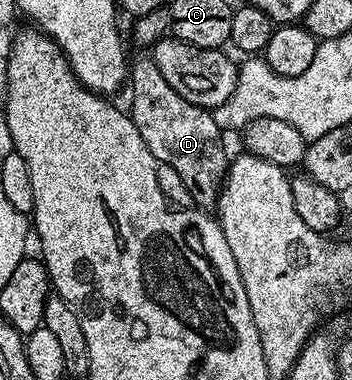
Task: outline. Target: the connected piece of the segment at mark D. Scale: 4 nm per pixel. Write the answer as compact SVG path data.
M145 53L139 55L130 62L128 68L132 97L130 117L156 162L161 165L165 163L175 171L198 206L210 208L209 205L214 206L218 200L219 188L222 187L230 163L221 139L223 132L208 108L193 105L174 92L154 59Z

